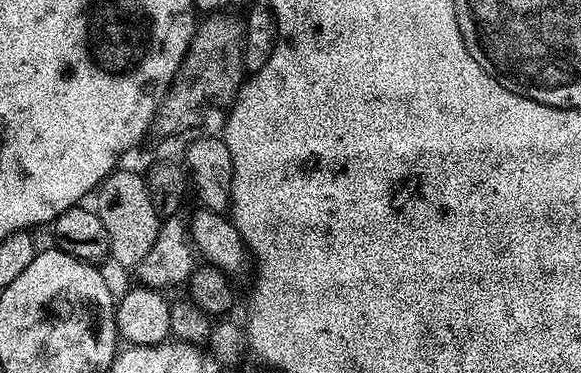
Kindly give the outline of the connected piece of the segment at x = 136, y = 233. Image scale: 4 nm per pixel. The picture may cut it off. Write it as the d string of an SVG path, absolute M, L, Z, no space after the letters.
M115 169L98 184L96 210L100 221L104 221L104 229L108 229L109 258L115 259L122 267L137 268L140 261L152 249L158 236L160 218L149 200L146 180L134 171Z

